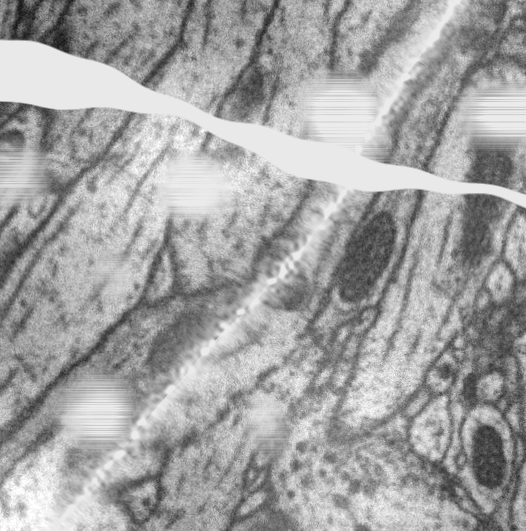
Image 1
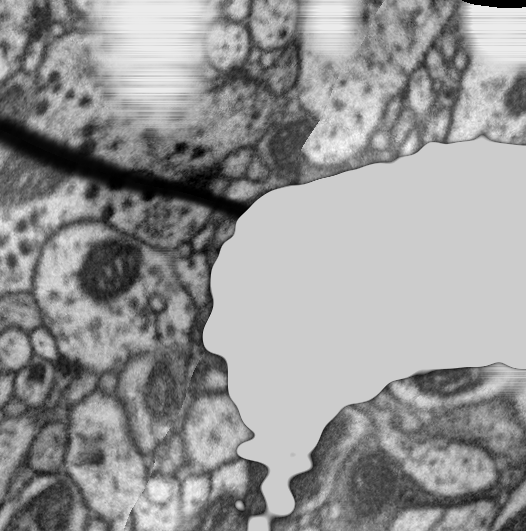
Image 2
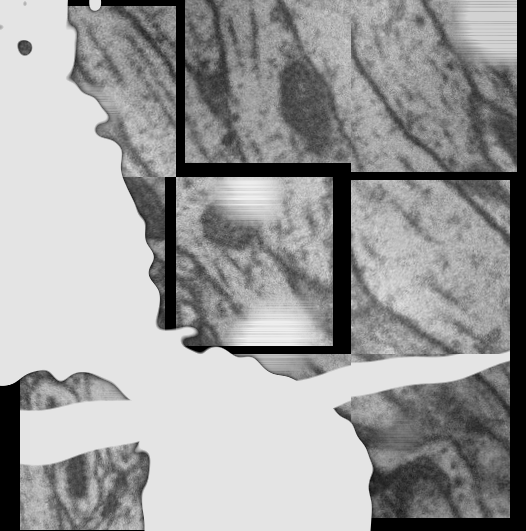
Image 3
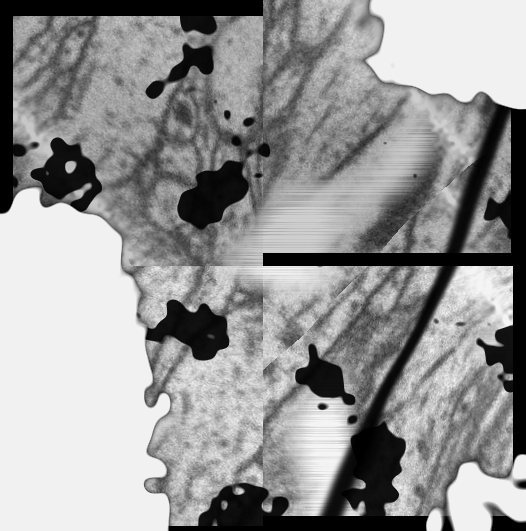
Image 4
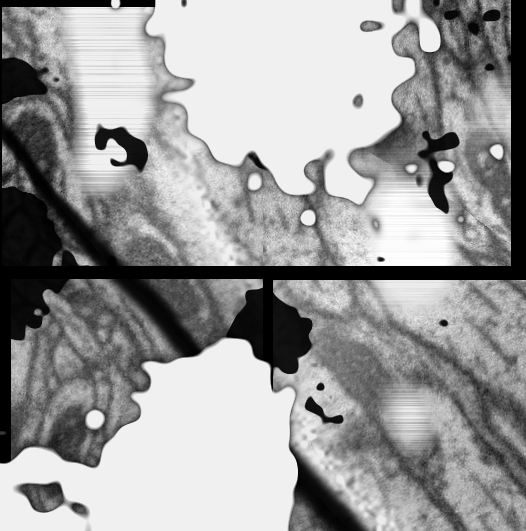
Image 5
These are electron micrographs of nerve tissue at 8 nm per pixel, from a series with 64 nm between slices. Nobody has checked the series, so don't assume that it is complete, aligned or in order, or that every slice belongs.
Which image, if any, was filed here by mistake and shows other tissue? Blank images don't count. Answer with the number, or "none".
2

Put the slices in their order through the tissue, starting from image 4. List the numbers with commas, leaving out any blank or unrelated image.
4, 3, 1, 5

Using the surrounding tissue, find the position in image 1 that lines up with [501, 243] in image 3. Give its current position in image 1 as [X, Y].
[14, 272]

